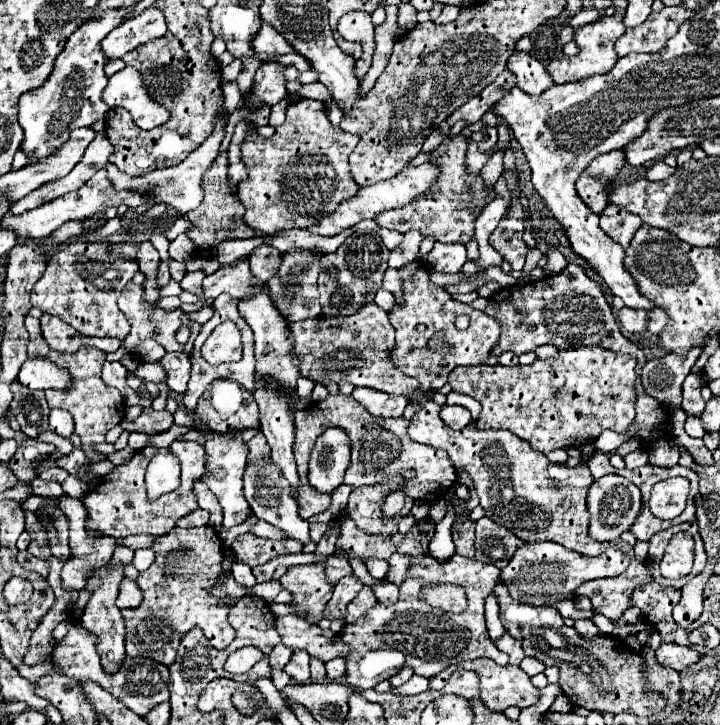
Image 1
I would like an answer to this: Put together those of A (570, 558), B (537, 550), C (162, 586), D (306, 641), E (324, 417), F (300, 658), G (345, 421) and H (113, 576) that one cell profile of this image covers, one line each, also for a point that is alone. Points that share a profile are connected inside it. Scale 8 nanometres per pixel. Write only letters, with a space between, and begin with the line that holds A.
A B
C
D
E G
F
H

